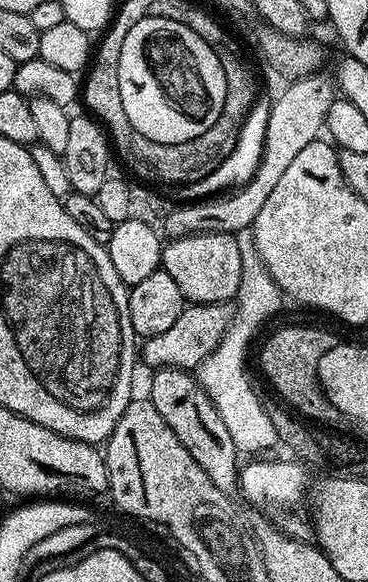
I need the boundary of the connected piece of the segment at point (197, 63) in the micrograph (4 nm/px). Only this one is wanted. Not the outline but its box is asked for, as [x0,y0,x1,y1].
[117,17,225,145]

